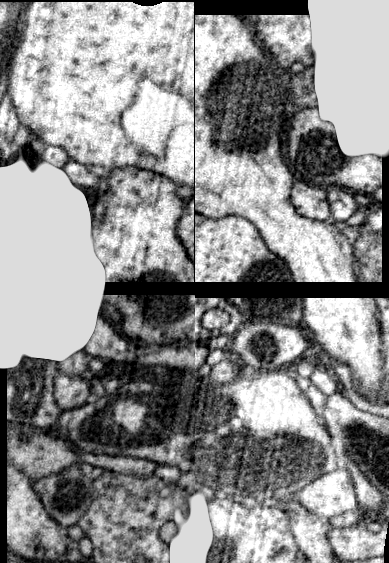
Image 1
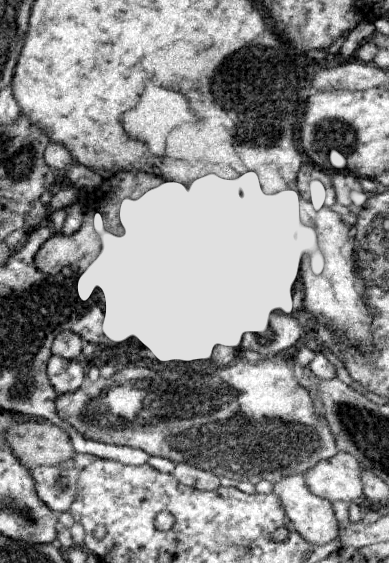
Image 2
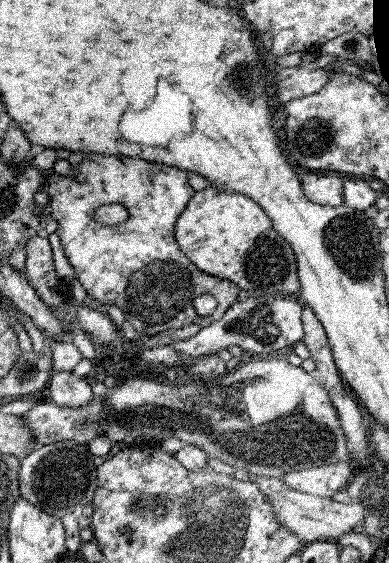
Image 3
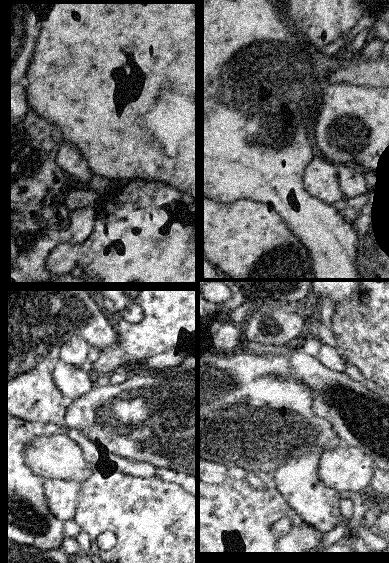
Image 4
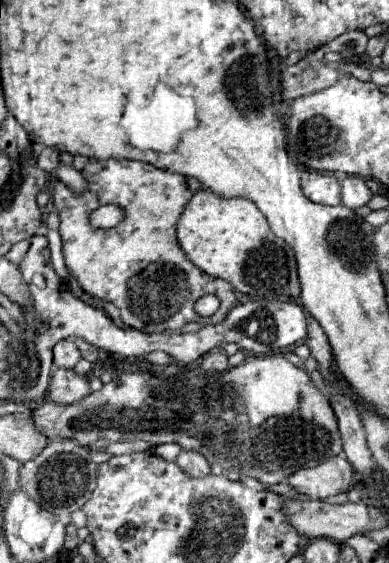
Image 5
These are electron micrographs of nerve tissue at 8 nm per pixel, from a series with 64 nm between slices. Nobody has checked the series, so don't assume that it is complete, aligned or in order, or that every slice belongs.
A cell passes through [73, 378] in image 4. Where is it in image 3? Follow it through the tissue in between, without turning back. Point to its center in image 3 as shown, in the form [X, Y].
[68, 390]

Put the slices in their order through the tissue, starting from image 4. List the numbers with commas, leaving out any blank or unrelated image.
4, 2, 1, 5, 3

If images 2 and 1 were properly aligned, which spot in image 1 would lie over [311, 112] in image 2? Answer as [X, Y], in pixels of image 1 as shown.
[303, 127]

